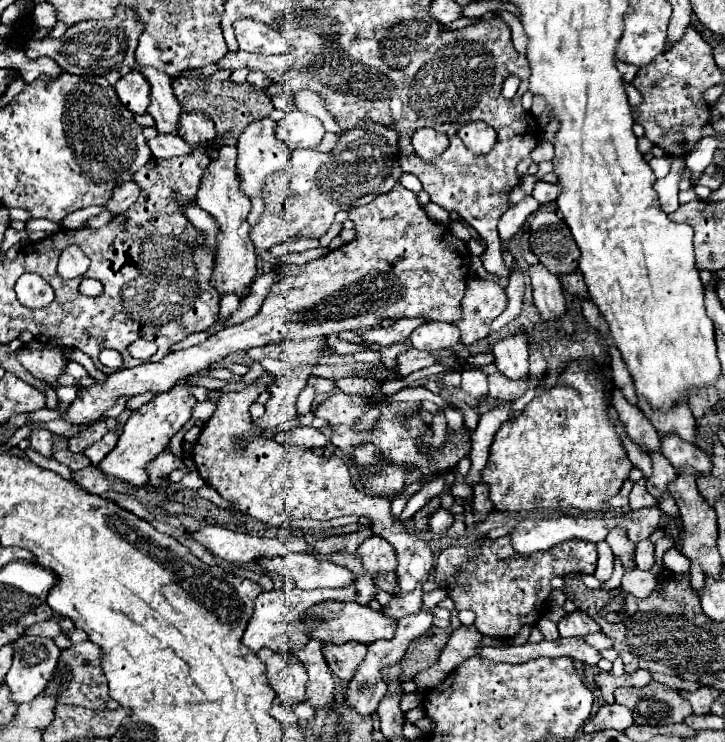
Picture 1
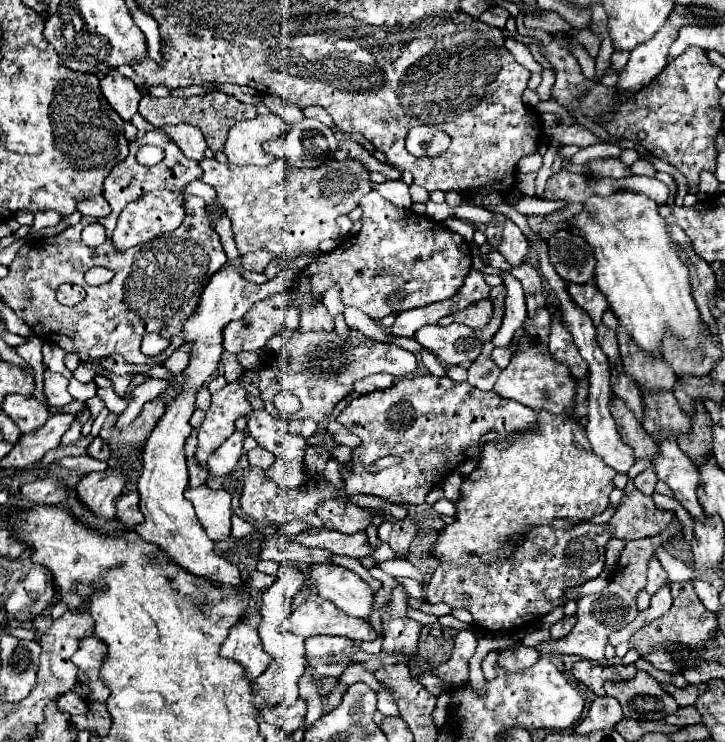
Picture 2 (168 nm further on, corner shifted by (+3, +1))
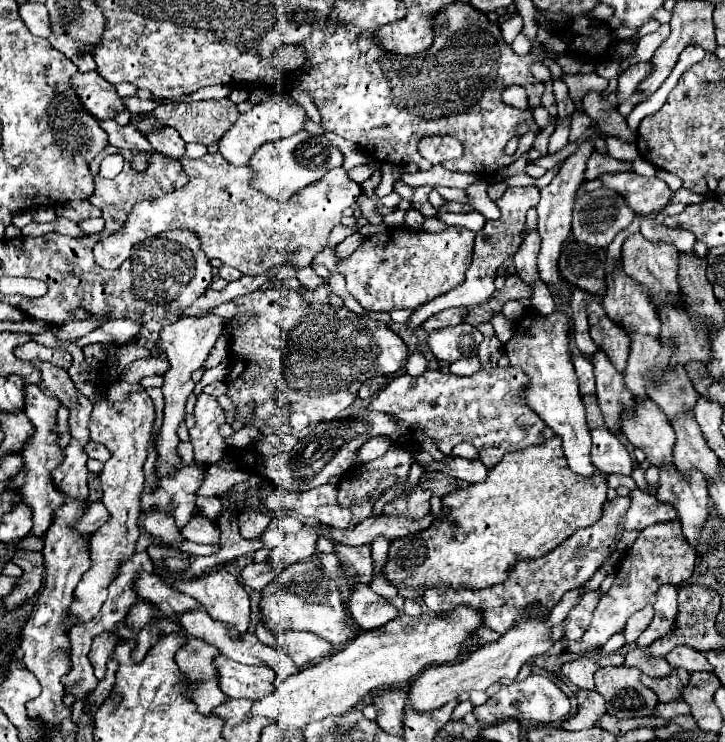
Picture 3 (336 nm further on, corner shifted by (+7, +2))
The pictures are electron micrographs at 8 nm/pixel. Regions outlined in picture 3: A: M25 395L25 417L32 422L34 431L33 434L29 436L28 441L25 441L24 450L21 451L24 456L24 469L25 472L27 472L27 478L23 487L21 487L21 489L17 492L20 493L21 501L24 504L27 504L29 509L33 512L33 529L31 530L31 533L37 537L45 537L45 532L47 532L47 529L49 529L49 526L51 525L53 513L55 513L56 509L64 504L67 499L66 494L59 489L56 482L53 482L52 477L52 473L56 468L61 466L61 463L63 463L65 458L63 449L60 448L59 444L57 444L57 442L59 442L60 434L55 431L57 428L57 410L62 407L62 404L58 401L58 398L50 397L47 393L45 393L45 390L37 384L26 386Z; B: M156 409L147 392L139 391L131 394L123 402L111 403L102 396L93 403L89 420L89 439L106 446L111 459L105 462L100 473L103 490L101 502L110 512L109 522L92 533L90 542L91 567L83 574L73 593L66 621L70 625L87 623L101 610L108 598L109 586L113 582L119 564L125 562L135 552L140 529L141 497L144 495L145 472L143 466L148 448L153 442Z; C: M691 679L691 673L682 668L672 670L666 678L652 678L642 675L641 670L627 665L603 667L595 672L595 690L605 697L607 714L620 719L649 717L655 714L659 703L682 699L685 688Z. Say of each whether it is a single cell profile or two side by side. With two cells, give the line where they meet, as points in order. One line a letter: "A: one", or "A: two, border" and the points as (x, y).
A: one
B: one
C: two, border (642, 675), (640, 679), (660, 702)

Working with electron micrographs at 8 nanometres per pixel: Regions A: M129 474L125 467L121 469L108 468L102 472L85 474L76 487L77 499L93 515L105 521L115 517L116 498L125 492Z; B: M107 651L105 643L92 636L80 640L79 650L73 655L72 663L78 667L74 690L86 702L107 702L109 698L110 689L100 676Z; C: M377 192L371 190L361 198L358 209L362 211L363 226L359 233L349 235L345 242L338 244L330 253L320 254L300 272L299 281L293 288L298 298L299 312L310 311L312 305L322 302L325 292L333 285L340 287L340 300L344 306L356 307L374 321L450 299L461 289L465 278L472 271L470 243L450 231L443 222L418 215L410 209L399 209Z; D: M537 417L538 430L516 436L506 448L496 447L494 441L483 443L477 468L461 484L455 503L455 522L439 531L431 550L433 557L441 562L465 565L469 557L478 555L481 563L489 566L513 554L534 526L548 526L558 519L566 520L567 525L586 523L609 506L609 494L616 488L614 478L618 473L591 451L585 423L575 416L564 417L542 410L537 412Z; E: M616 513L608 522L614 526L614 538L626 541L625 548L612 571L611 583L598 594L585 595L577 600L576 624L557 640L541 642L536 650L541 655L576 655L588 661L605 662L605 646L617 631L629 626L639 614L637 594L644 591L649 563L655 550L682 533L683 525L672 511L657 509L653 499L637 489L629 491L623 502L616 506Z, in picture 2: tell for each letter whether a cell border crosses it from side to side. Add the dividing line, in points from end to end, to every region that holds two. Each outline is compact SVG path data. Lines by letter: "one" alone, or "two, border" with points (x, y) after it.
A: one
B: one
C: one
D: one
E: two, border (675, 518), (654, 535), (626, 541)

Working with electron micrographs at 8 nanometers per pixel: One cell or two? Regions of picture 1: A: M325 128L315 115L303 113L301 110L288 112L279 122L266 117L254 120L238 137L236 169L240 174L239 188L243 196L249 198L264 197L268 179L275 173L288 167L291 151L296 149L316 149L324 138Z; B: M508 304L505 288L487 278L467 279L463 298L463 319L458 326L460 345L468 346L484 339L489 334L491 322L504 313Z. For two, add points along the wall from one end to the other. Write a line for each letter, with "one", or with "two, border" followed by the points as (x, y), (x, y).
A: two, border (277, 122), (273, 130), (291, 150)
B: one

